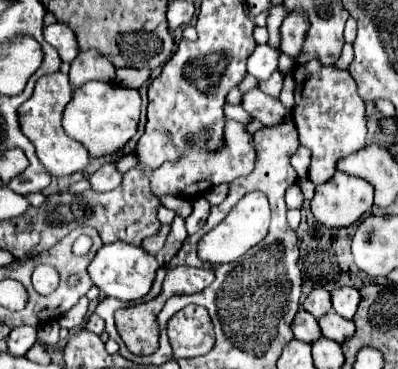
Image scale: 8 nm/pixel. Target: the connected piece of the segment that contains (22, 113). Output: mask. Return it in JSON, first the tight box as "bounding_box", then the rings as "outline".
{"bounding_box":[18,72,90,176],"outline":[[[54,72],[48,76],[42,76],[36,82],[34,94],[30,100],[26,100],[20,110],[18,110],[18,118],[20,118],[20,126],[22,132],[26,134],[26,138],[34,144],[36,148],[36,156],[42,162],[42,166],[48,170],[48,174],[52,176],[68,176],[74,174],[78,170],[84,170],[86,164],[90,162],[90,154],[72,138],[68,138],[64,134],[64,128],[60,124],[62,120],[62,112],[66,108],[66,104],[72,98],[72,86],[68,82],[68,76],[62,72]]]}

